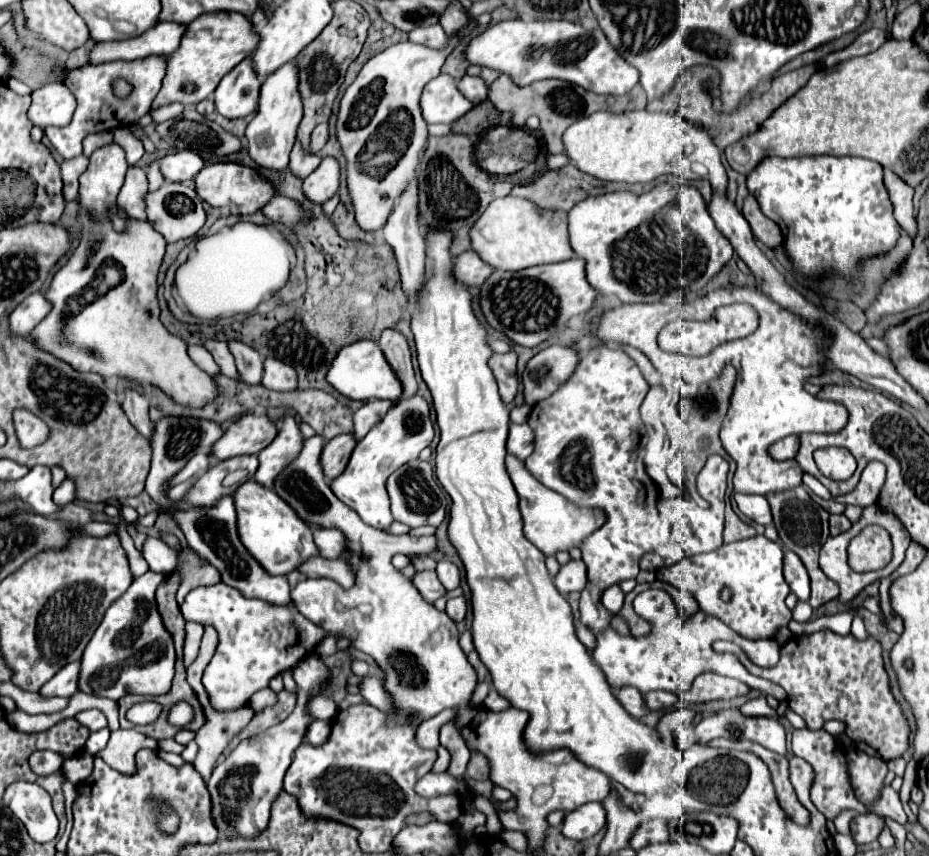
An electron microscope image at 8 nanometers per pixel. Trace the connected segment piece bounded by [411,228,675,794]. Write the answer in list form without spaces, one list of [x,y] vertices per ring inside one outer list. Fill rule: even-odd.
[[[427,228],[425,240],[431,270],[421,294],[417,296],[417,302],[413,302],[411,330],[415,334],[421,376],[433,394],[433,406],[437,412],[441,440],[435,450],[435,470],[441,486],[451,496],[449,540],[465,564],[467,582],[471,586],[475,650],[491,672],[493,688],[513,708],[529,714],[529,722],[523,730],[523,742],[531,754],[571,750],[579,762],[601,770],[631,792],[659,792],[671,782],[671,770],[675,764],[671,750],[667,754],[667,748],[655,728],[637,722],[619,704],[605,674],[593,662],[587,648],[579,642],[573,626],[571,606],[555,588],[545,562],[541,562],[545,556],[523,534],[517,492],[505,470],[509,410],[499,398],[497,382],[487,364],[493,350],[489,346],[487,330],[473,312],[473,294],[463,282],[457,282],[453,274],[453,234],[441,228]]]

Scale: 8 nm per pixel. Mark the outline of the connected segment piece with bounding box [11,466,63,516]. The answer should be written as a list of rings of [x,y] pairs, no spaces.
[[[33,466],[27,476],[11,482],[11,492],[21,496],[21,500],[37,514],[51,516],[63,510],[63,506],[53,502],[53,482],[51,470],[47,466]]]

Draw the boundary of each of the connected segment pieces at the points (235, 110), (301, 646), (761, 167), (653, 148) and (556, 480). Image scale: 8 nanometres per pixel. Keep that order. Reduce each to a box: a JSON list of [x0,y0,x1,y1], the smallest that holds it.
[[213,58,261,118],[181,582,335,712],[747,156,899,276],[565,110,727,194],[525,344,659,634]]

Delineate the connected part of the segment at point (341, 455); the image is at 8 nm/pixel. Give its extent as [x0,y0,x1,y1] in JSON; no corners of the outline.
[321,434,357,482]

